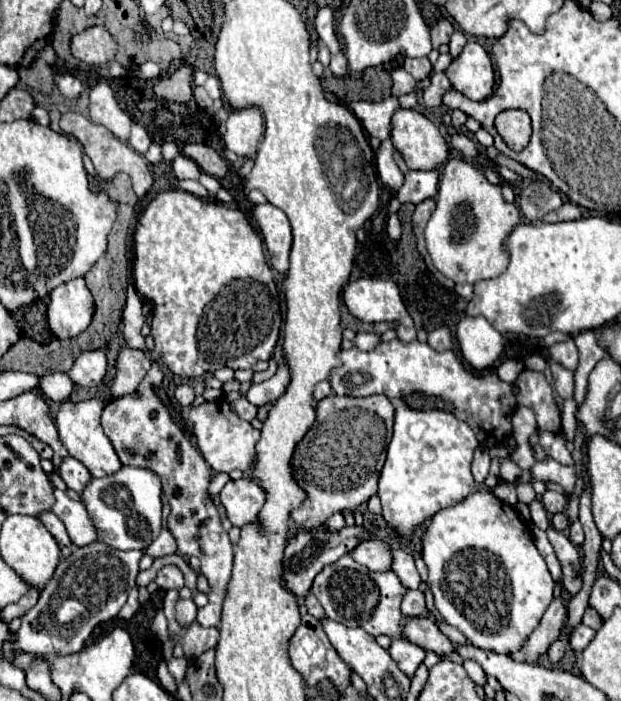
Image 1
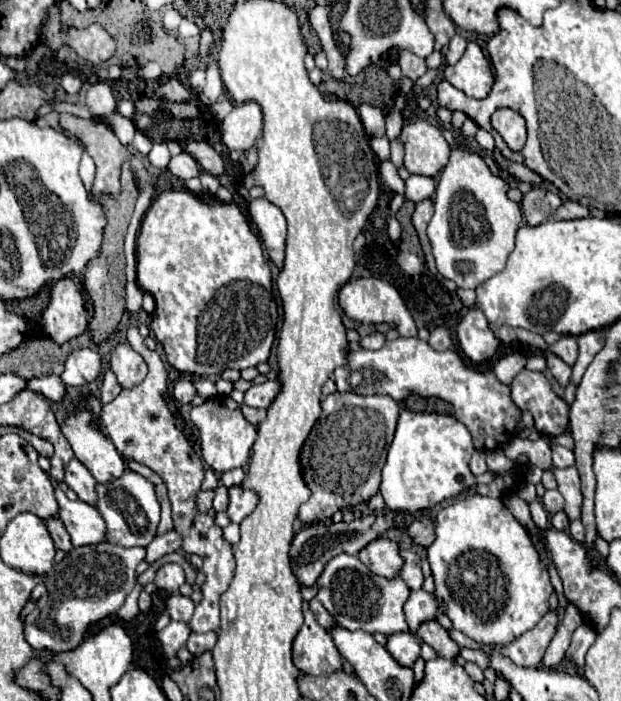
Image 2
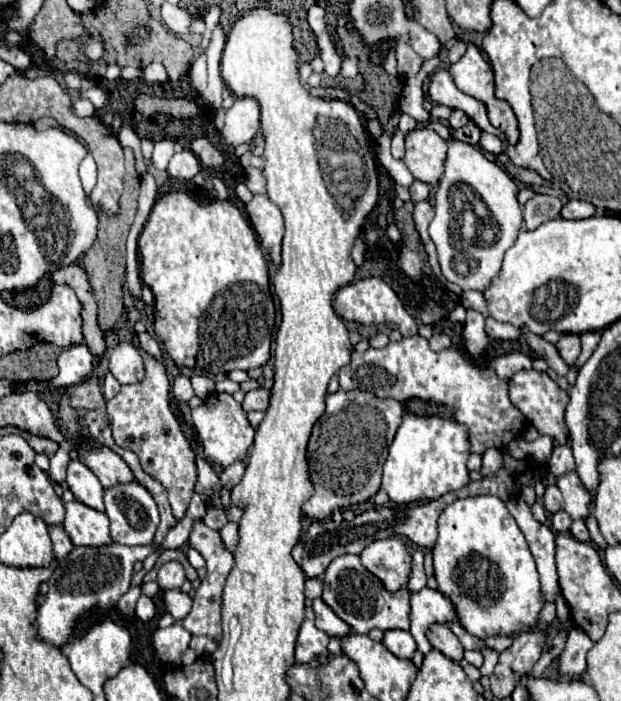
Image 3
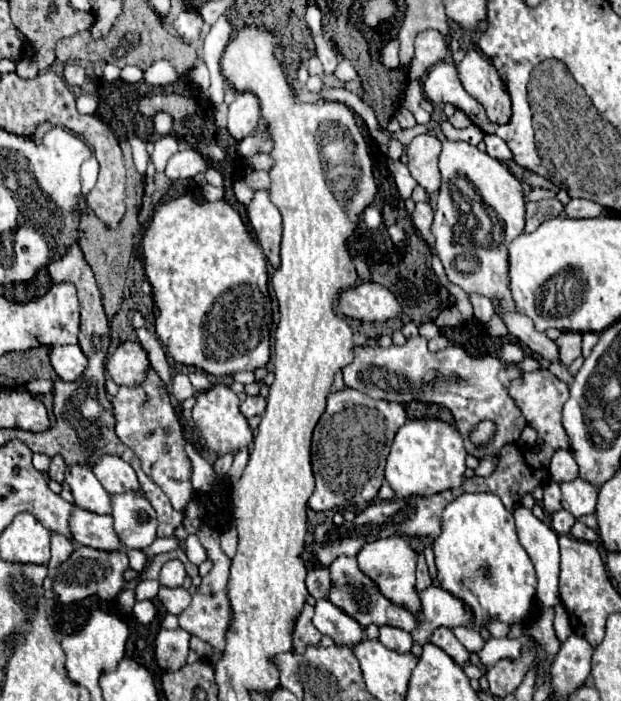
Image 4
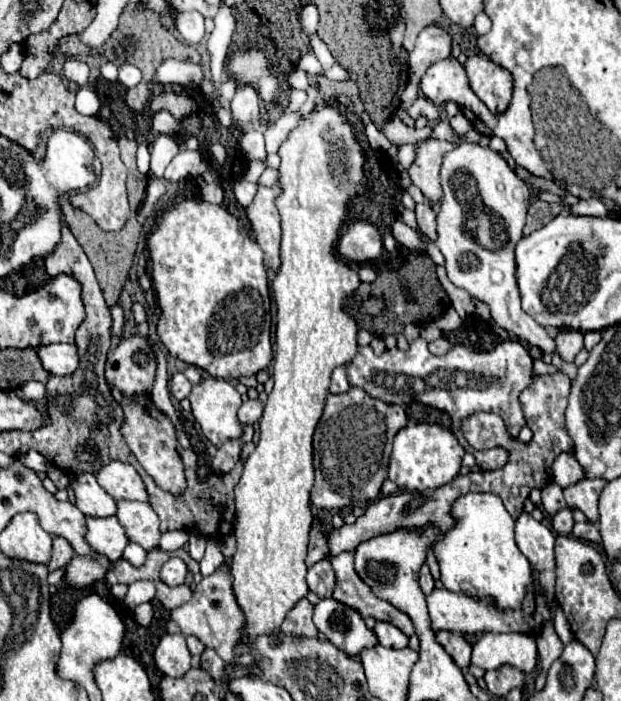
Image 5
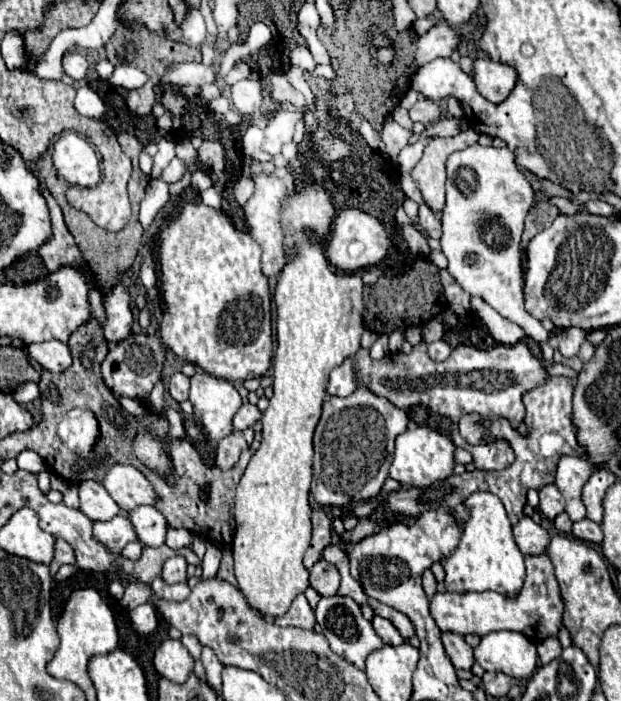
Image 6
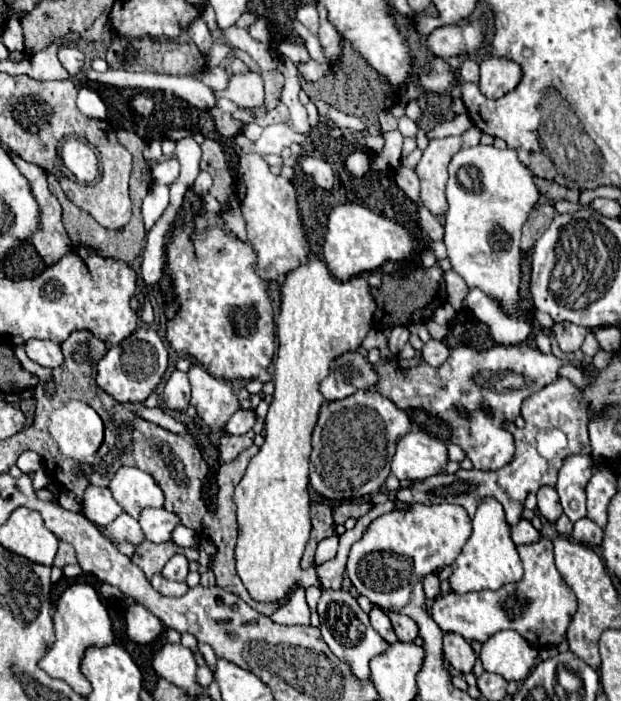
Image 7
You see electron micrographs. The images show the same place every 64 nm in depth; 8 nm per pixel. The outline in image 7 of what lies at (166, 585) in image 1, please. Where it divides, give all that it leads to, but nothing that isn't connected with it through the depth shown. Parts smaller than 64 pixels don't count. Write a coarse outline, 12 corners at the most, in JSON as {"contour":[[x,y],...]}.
{"contour":[[182,554],[166,562],[162,576],[184,582],[188,576],[188,560]]}

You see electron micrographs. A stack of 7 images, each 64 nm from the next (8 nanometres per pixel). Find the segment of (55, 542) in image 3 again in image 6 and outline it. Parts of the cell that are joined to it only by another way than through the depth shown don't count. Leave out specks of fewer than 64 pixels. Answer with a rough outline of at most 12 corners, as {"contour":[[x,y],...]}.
{"contour":[[56,538],[54,560],[50,562],[52,574],[62,564],[74,564],[72,546]]}

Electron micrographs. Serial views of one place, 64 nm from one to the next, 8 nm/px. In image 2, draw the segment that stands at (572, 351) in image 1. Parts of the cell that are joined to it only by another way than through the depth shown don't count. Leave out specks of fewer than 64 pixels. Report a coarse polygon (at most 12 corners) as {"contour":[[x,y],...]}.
{"contour":[[562,336],[548,350],[560,356],[568,366],[578,358],[574,336]]}

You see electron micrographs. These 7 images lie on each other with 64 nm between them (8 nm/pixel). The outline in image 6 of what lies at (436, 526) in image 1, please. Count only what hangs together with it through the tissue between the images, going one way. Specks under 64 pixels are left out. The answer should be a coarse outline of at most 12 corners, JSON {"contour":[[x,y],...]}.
{"contour":[[474,492],[448,592],[518,596],[524,554],[496,494]]}

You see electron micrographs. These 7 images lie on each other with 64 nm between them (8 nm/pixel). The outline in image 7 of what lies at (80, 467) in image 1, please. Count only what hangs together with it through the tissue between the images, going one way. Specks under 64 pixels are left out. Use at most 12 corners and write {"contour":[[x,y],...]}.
{"contour":[[88,486],[82,514],[98,524],[110,524],[122,514],[108,488]]}

